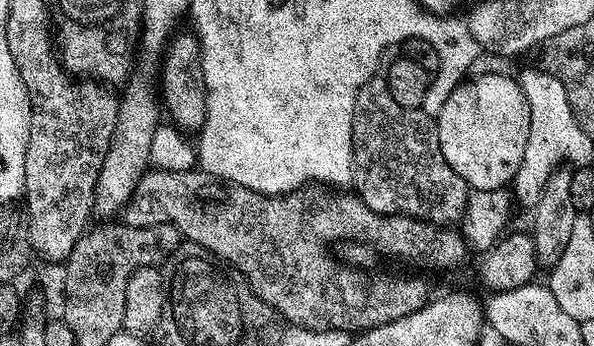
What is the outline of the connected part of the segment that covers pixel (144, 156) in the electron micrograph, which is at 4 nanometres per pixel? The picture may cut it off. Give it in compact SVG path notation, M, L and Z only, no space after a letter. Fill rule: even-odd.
M148 87L123 88L124 96L119 96L118 121L114 129L114 137L110 141L110 149L106 149L106 161L102 161L102 173L98 173L98 185L94 197L93 212L100 217L112 217L121 210L125 201L132 194L137 181L149 170L150 141L154 141L154 133L162 123L161 104L152 97Z

